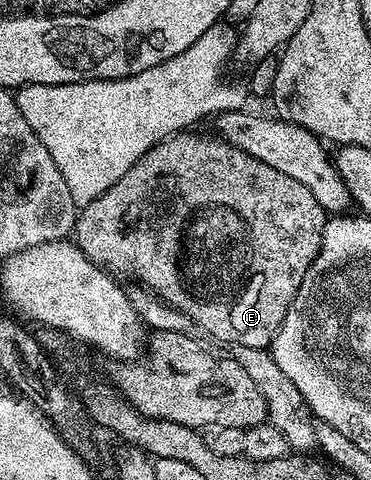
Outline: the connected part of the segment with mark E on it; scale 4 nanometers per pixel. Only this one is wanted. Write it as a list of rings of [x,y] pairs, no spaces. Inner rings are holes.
[[[184,131],[166,137],[158,145],[151,147],[151,151],[147,151],[147,155],[143,155],[143,159],[139,159],[139,163],[135,163],[131,171],[127,171],[127,175],[119,179],[119,183],[115,183],[115,187],[103,191],[99,199],[80,206],[75,226],[75,243],[81,248],[83,255],[91,259],[91,263],[108,270],[110,274],[118,278],[138,277],[145,284],[142,286],[146,290],[152,291],[165,304],[186,313],[198,325],[202,334],[210,333],[211,336],[218,337],[229,345],[269,349],[273,343],[273,336],[277,334],[277,328],[283,323],[299,291],[299,283],[303,283],[303,275],[307,275],[311,263],[319,255],[327,220],[326,211],[319,203],[319,199],[315,199],[315,195],[311,195],[311,191],[303,187],[303,183],[291,179],[291,175],[283,175],[283,171],[275,171],[275,167],[247,155],[238,145],[229,145],[213,135],[196,137],[193,133],[195,132]],[[117,225],[123,232],[129,233],[129,241],[137,245],[141,257],[117,257]]]

